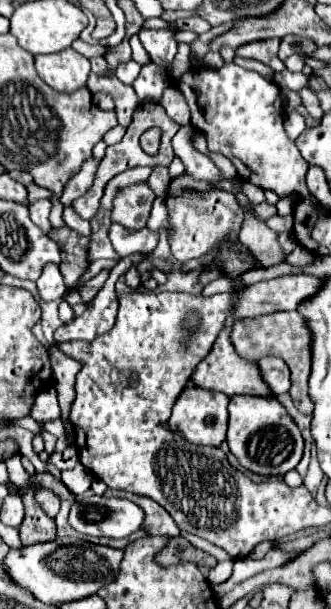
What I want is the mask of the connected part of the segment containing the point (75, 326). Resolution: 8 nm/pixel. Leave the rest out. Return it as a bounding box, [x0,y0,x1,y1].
[54,253,144,341]

